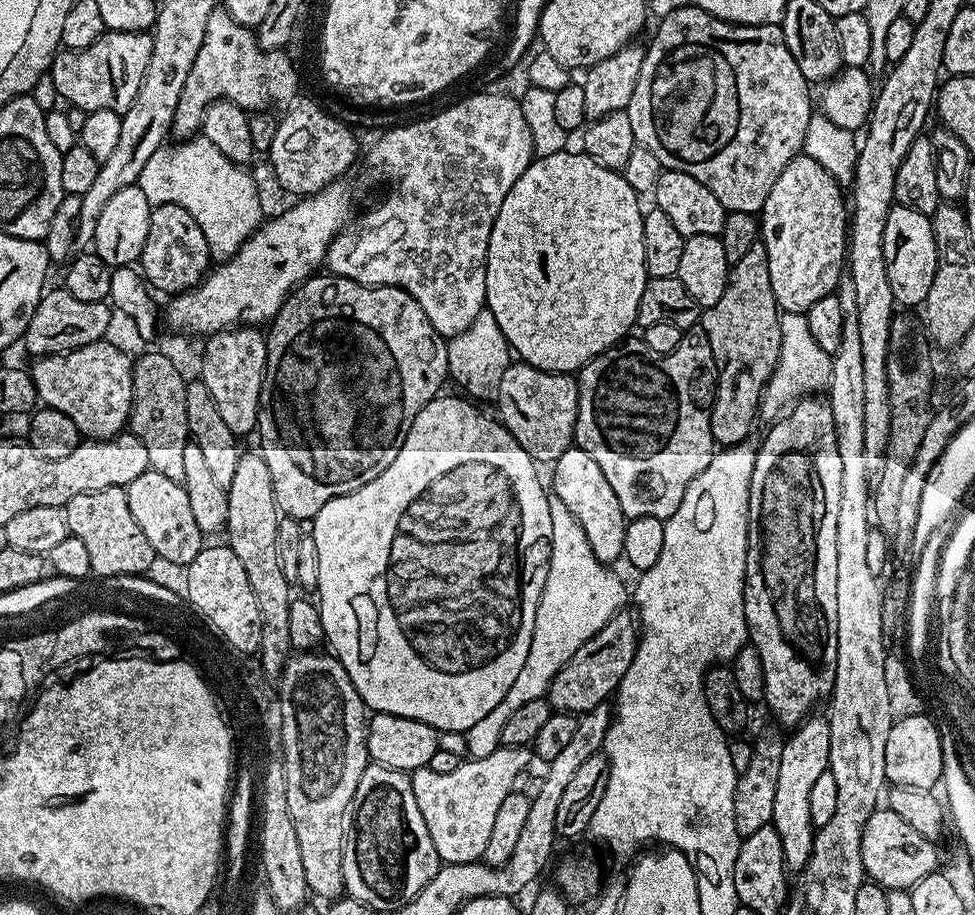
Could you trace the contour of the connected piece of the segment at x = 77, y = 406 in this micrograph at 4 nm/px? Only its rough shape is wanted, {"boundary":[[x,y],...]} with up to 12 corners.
{"boundary":[[111,339],[31,365],[81,437],[129,423],[133,357]]}

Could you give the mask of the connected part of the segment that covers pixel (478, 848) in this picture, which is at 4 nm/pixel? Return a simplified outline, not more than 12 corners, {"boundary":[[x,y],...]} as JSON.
{"boundary":[[496,746],[446,774],[411,773],[446,864],[483,857],[514,777],[534,756]]}

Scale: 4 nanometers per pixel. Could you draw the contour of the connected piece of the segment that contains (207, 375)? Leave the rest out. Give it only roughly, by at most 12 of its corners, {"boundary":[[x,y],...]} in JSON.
{"boundary":[[207,337],[200,379],[237,436],[257,427],[267,339]]}

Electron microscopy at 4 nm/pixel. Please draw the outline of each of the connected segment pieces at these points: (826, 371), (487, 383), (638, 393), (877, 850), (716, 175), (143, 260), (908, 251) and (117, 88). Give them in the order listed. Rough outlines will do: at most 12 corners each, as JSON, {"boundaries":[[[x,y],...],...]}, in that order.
{"boundaries":[[[802,312],[780,318],[782,346],[760,397],[775,421],[825,391],[832,357]],[[486,310],[451,337],[448,375],[495,401],[514,356]],[[689,328],[578,372],[575,447],[628,520],[669,520],[714,455]],[[886,806],[862,834],[865,877],[910,890],[941,867],[933,841]],[[663,16],[626,109],[661,169],[759,213],[810,81],[780,24]],[[155,205],[138,268],[160,292],[210,271],[202,226],[182,206]],[[896,204],[884,257],[893,301],[923,305],[936,273],[929,216]],[[108,30],[57,51],[65,105],[123,114],[150,66],[151,31]]]}

